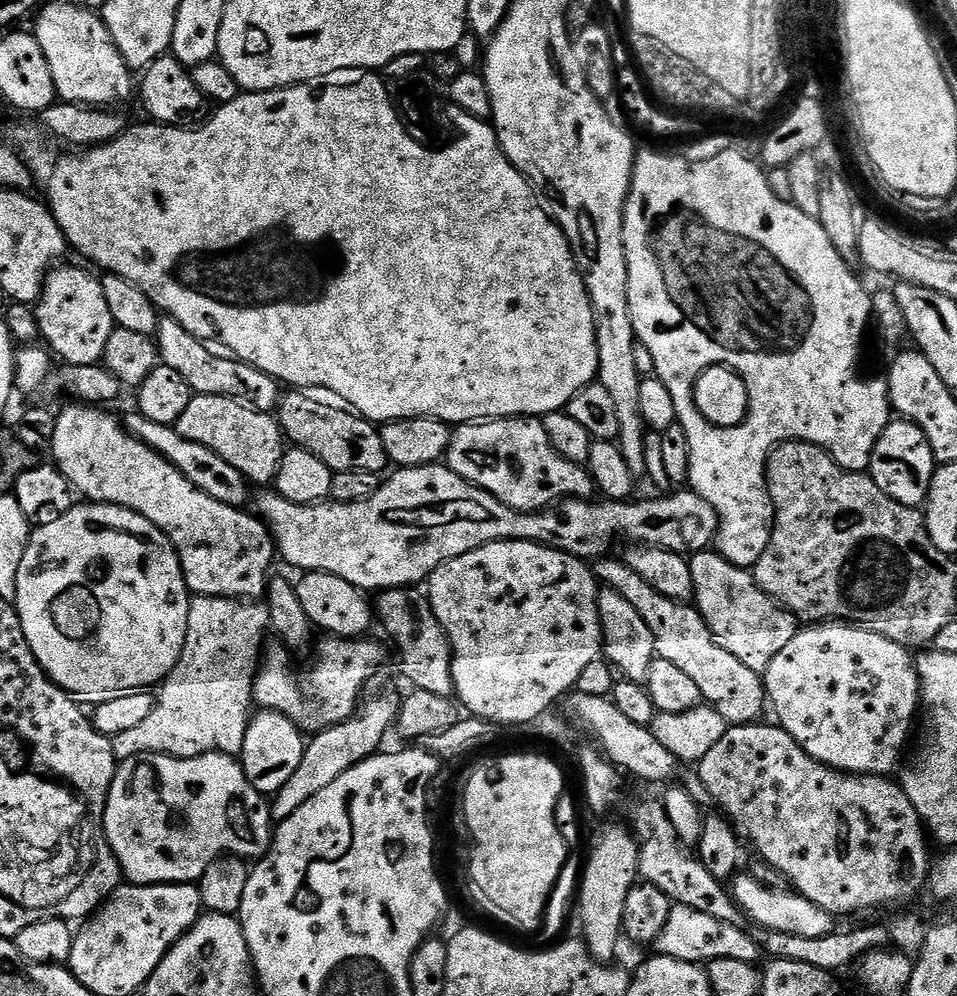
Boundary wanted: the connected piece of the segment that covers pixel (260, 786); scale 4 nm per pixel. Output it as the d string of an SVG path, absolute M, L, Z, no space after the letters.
M256 715L249 719L246 742L242 742L242 750L238 759L244 768L250 786L254 786L254 790L261 792L264 797L272 798L282 790L282 786L286 786L286 782L290 782L290 778L294 778L294 770L302 766L306 736L298 725L290 722L285 716Z

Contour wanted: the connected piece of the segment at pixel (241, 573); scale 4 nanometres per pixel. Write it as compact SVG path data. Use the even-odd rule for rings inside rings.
M76 407L57 415L50 449L51 463L73 489L81 492L85 501L129 508L154 522L178 554L189 593L259 601L268 590L272 559L278 556L267 524L198 490L165 456L135 440L108 410Z

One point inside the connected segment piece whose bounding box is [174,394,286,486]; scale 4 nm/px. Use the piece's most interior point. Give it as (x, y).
(252, 442)

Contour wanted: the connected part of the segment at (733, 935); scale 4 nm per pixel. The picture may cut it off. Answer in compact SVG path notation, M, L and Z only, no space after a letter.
M681 904L673 907L670 922L666 922L666 930L662 930L654 948L661 956L669 956L701 966L706 966L711 960L720 958L734 958L737 962L756 964L758 958L761 959L762 956L760 947L754 942L749 931L730 926L726 922L718 922L718 918L710 918L710 914L701 914L700 911L690 910L690 906Z

